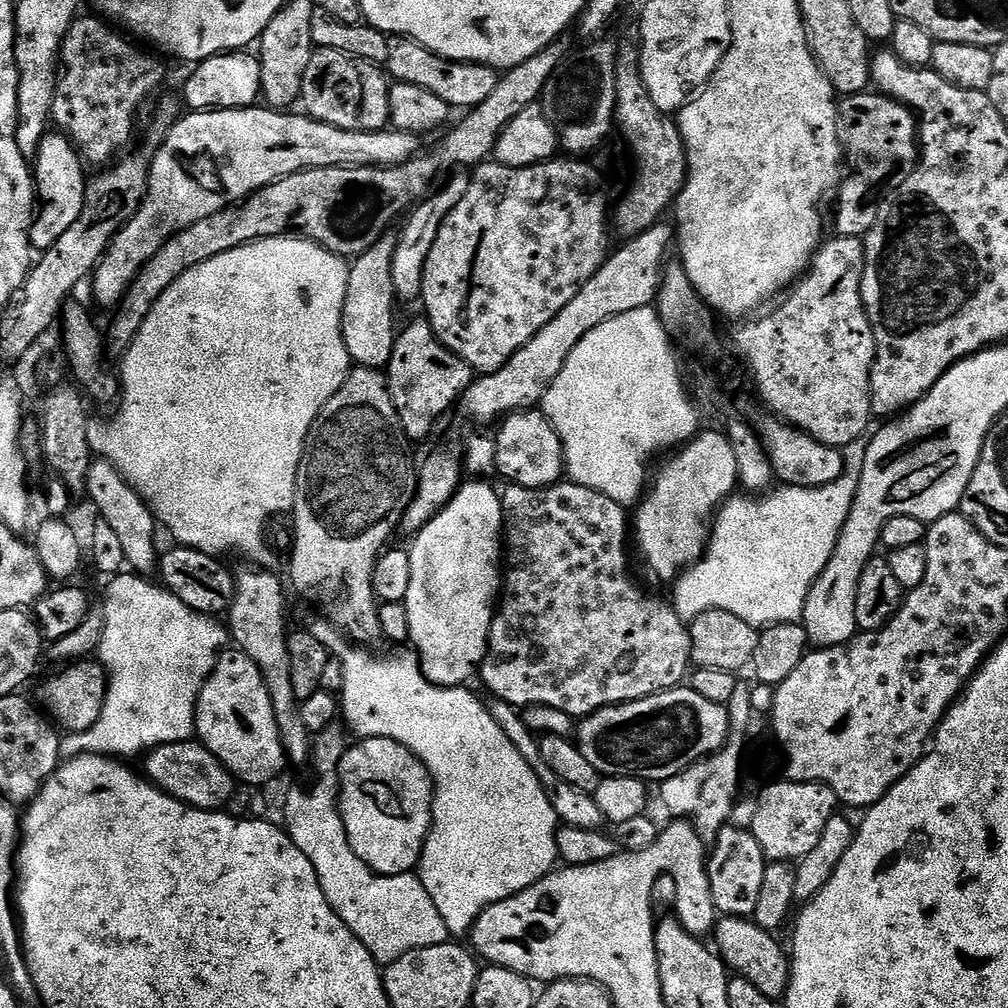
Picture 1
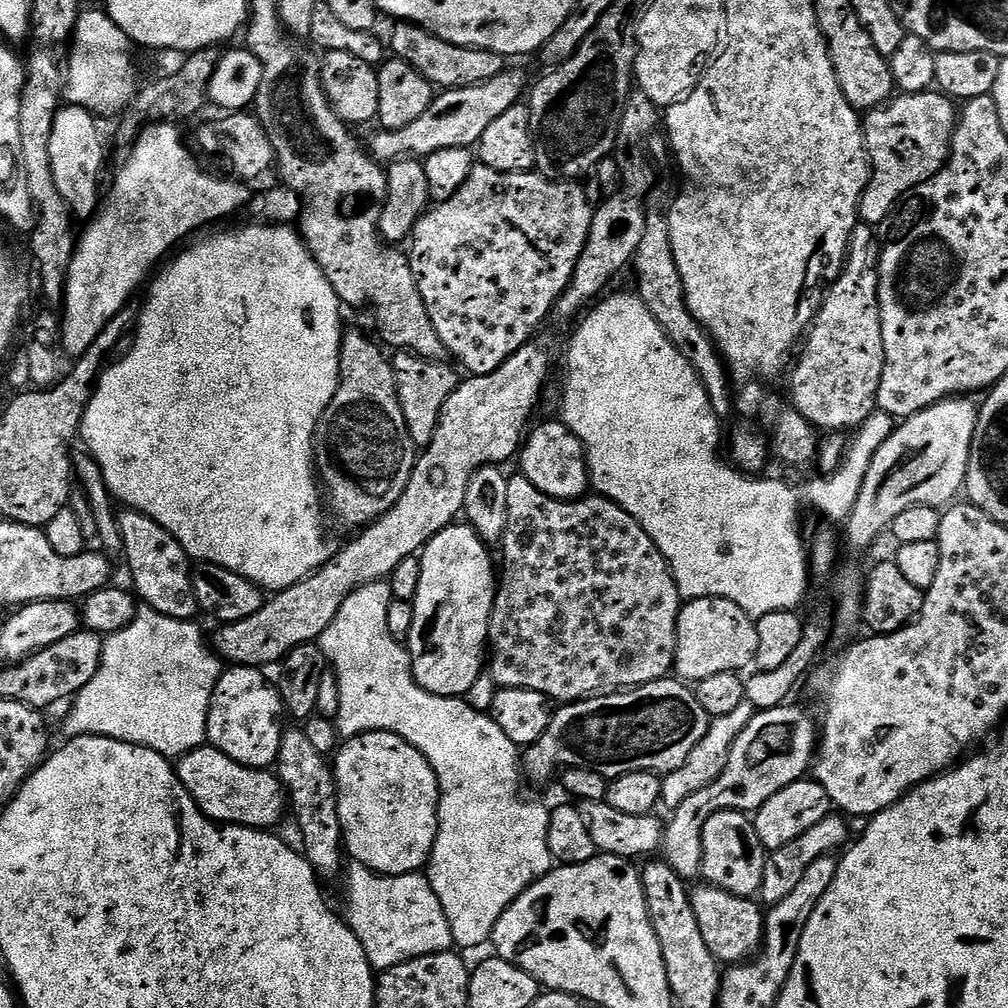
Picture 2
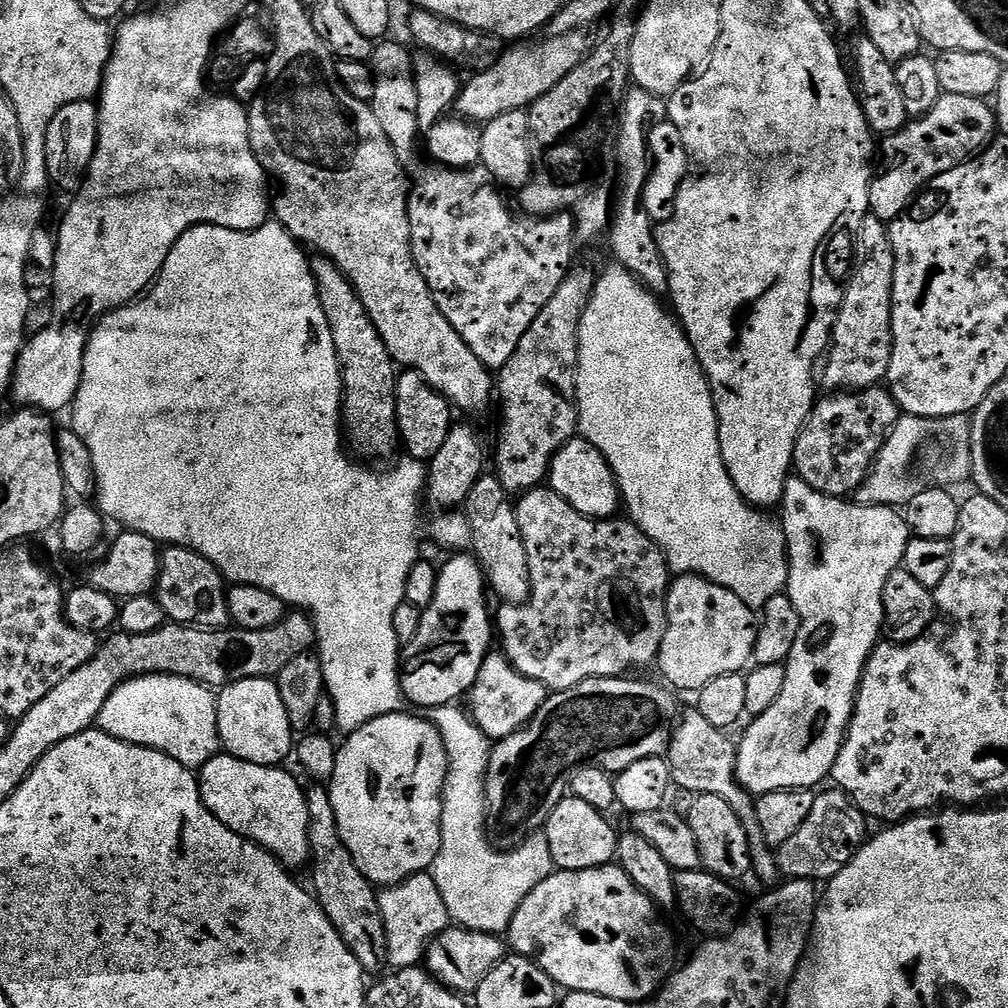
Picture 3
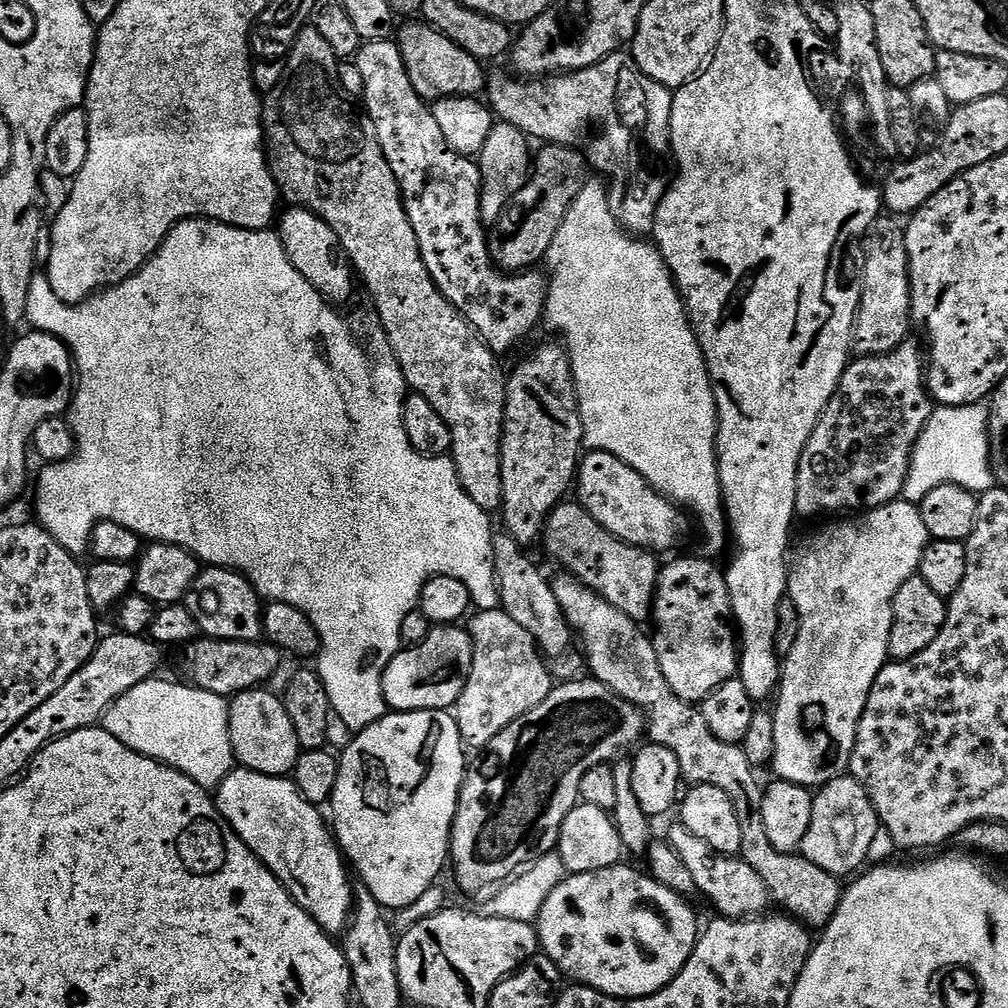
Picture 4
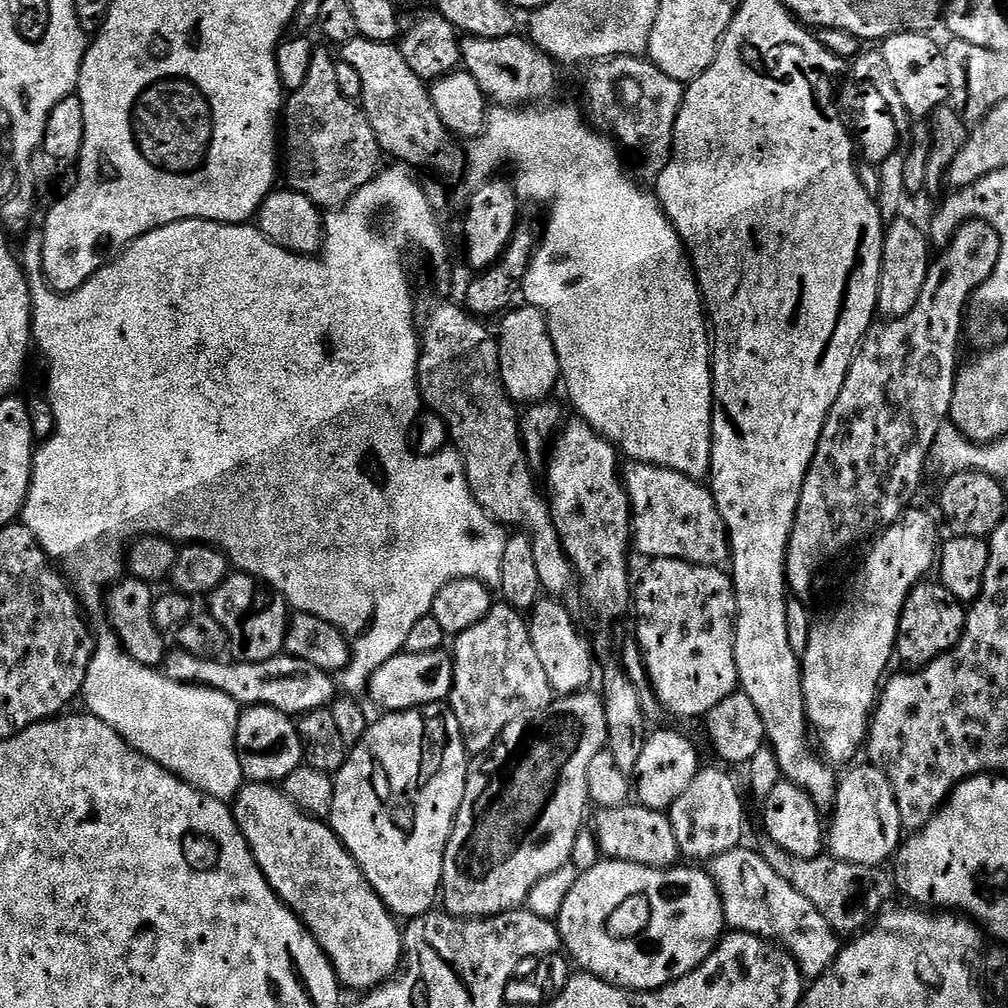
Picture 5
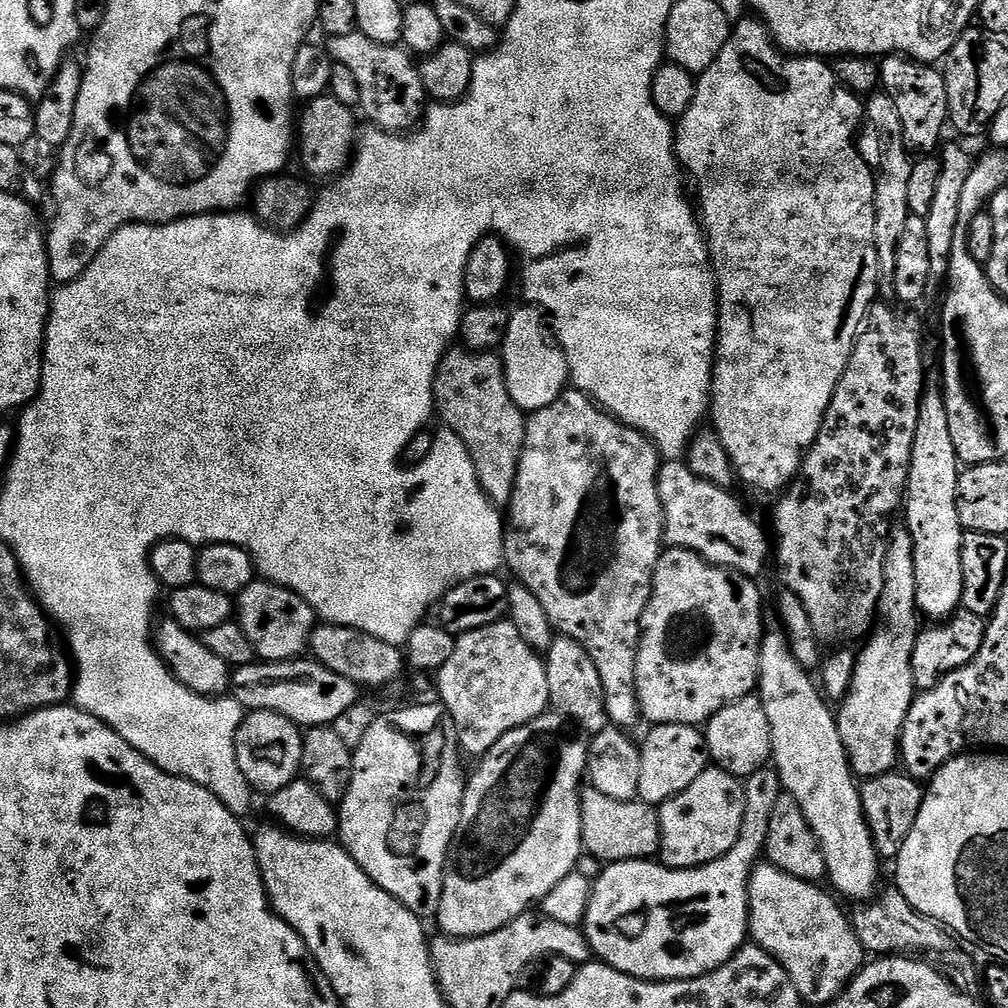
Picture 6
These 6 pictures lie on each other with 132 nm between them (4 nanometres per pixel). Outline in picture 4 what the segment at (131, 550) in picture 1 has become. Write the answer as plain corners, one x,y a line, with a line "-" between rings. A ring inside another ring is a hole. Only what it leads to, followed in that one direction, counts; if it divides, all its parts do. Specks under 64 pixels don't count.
205,567
188,591
186,603
205,637
242,642
263,637
265,605
252,581
242,572
234,572
230,568

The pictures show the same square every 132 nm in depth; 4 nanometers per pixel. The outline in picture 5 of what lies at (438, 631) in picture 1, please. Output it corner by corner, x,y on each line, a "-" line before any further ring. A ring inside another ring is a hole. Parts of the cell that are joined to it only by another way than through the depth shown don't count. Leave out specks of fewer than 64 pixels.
441,650
430,654
403,651
399,656
390,658
390,662
382,662
382,666
374,670
368,683
367,695
372,696
371,703
385,713
405,712
411,708
447,701
452,693
453,682
454,662
451,651

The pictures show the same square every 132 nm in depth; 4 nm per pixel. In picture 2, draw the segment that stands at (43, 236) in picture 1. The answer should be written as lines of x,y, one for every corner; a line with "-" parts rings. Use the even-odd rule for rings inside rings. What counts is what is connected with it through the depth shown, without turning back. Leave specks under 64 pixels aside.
68,104
58,110
54,118
54,131
50,134
50,170
54,170
54,183
62,198
70,206
73,217
87,222
96,215
102,200
100,175
104,172
104,140
100,137
97,117
79,104

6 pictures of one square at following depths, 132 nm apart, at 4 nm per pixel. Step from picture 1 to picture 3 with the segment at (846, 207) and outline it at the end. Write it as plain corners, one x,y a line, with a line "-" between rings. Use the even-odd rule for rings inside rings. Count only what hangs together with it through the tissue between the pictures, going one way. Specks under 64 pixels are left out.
943,93
934,102
934,110
915,117
894,135
883,137
884,165
881,168
879,165
878,175
870,186
871,215
885,222
899,220
930,181
983,152
993,143
997,132
996,109
987,99

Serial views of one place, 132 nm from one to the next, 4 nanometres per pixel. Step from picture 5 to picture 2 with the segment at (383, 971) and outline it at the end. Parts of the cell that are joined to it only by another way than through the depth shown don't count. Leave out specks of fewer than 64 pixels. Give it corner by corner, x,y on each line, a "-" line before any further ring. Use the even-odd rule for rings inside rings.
201,746
185,752
175,761
176,776
186,786
194,802
209,820
220,824
240,824
243,828
272,830
289,807
288,793
284,791
275,771
251,768
234,762
226,754
211,746

